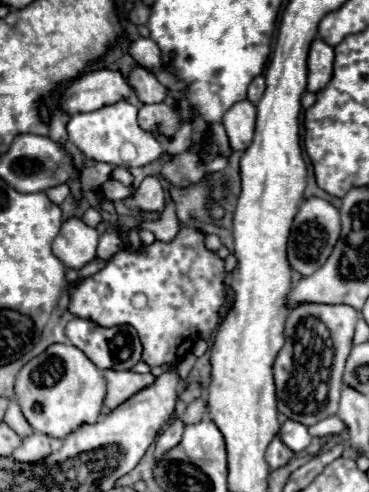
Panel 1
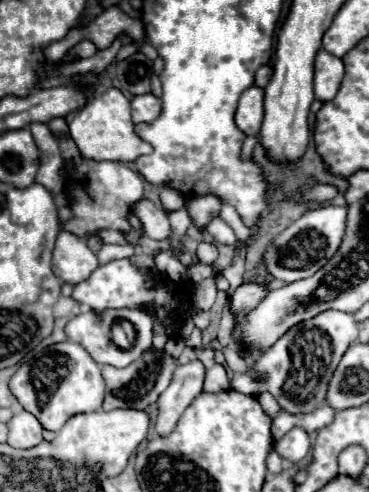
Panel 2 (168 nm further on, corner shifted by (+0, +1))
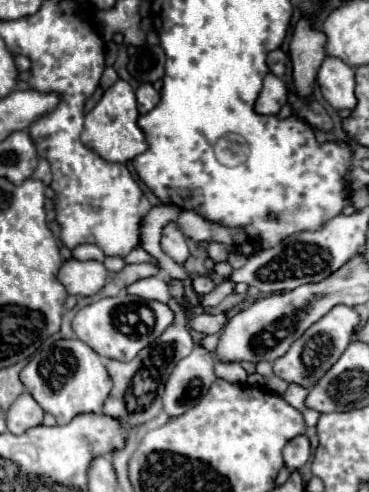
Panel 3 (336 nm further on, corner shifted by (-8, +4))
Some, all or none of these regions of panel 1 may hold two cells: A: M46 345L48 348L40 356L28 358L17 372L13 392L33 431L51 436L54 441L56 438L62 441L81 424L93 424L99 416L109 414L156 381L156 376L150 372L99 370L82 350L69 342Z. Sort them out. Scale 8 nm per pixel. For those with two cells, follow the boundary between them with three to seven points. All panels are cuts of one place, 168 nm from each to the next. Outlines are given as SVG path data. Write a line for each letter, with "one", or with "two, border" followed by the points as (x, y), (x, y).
A: two, border (103, 371), (102, 375), (106, 384), (106, 391), (100, 410), (102, 413)

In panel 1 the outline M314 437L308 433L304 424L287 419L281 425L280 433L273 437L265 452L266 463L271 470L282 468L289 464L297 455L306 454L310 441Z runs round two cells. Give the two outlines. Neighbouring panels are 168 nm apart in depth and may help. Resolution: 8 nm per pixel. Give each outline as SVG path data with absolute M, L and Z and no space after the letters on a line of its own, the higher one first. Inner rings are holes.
M287 419L283 425L279 435L281 436L282 443L287 448L292 450L292 453L297 455L306 454L308 444L310 441L314 442L314 437L308 433L308 427L304 424L295 422L294 420Z
M279 434L273 437L265 452L266 463L268 463L268 467L270 467L271 470L286 466L295 457L292 450L282 443Z

